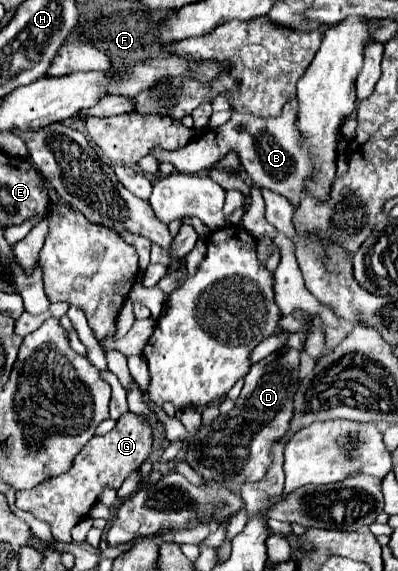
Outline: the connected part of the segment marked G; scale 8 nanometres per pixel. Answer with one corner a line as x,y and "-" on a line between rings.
126,412
108,434
94,436
92,440
88,440
88,444
74,458
74,464
68,472
50,478
32,490
16,492
16,506
34,514
38,520
48,522
52,526
54,538
58,542
70,544
72,528
88,516
102,488
104,486
120,488
124,478
130,472
138,470
150,454
152,454
152,428
148,420
144,416

